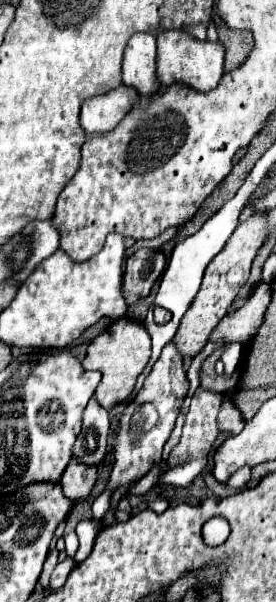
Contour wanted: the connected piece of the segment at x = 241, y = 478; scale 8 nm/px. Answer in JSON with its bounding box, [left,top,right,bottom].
[227,467,251,489]

